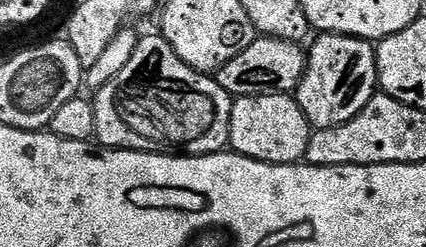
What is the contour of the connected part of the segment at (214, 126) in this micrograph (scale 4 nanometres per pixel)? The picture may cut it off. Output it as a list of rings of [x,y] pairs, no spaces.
[[[159,32],[140,37],[129,64],[97,91],[93,101],[97,116],[95,138],[98,145],[109,150],[198,156],[226,151],[231,141],[229,120],[233,95],[225,92],[225,88],[221,88],[219,81],[210,73],[194,70],[189,64],[185,64]]]

